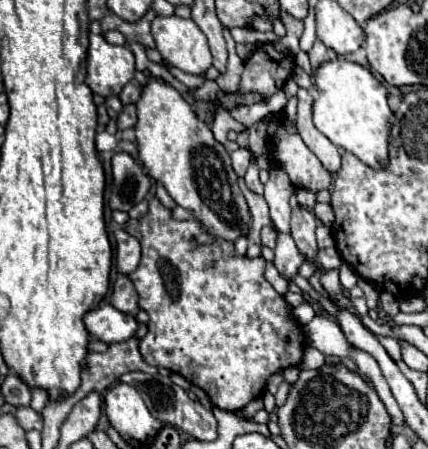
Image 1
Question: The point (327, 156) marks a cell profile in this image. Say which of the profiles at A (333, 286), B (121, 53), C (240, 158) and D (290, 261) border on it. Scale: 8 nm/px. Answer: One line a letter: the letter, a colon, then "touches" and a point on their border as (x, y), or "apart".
A: apart
B: apart
C: apart
D: apart

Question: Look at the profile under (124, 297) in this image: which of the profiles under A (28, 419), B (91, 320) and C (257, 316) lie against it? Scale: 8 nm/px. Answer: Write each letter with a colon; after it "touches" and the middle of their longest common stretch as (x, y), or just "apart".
A: apart
B: touches (120, 309)
C: touches (135, 290)

